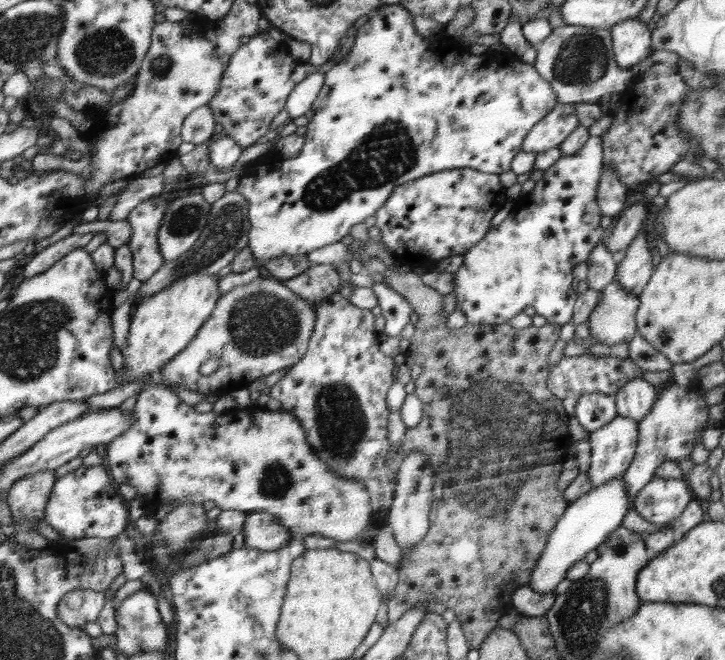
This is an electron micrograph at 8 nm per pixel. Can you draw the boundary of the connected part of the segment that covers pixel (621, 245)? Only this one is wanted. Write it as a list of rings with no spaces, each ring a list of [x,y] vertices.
[[[642,203],[624,209],[620,213],[620,218],[612,224],[612,233],[604,237],[606,248],[616,255],[622,255],[644,227],[645,218],[650,210],[650,206],[644,206]]]

